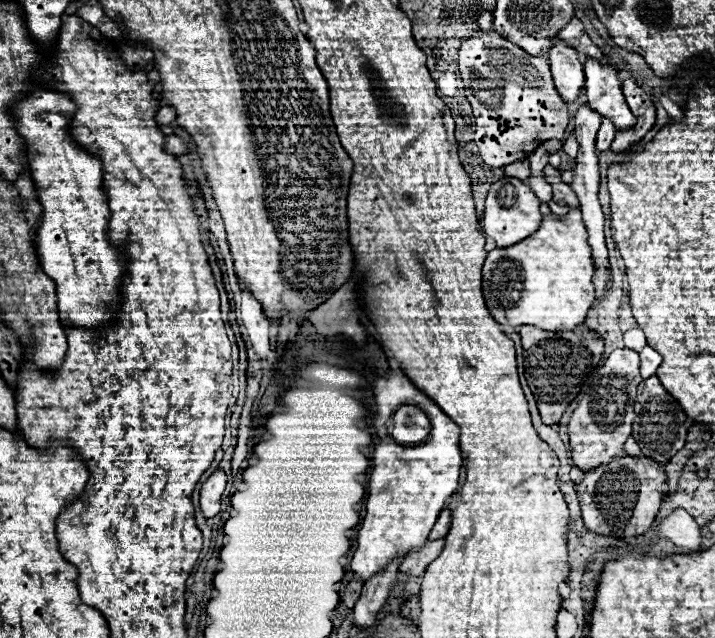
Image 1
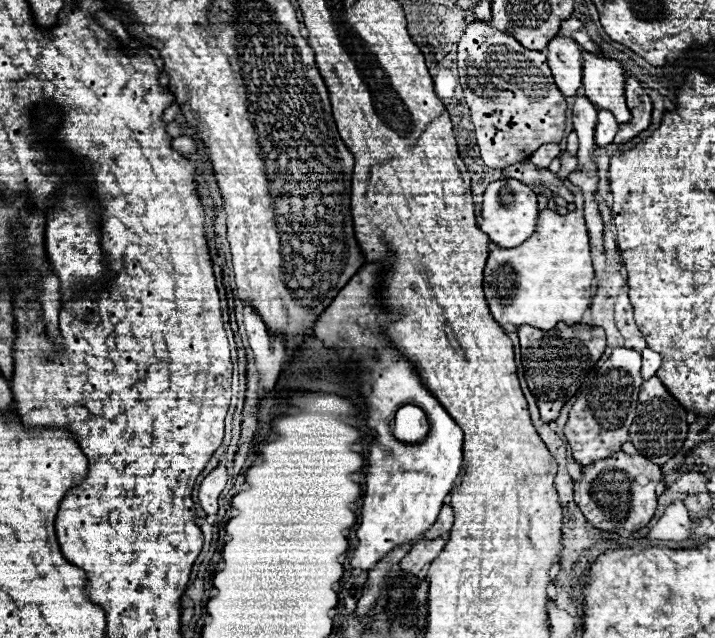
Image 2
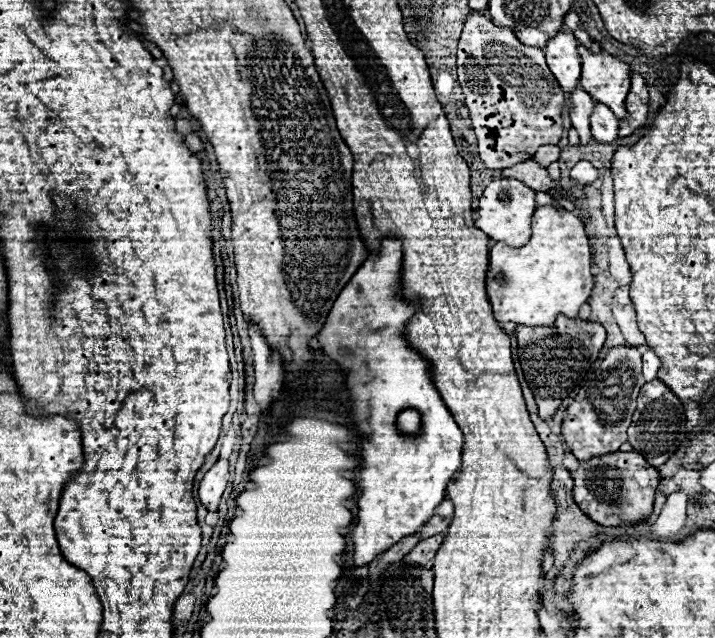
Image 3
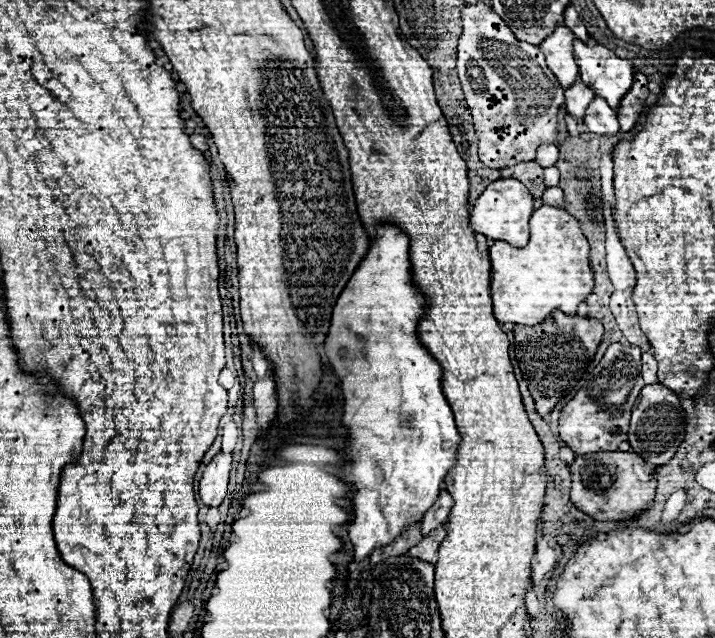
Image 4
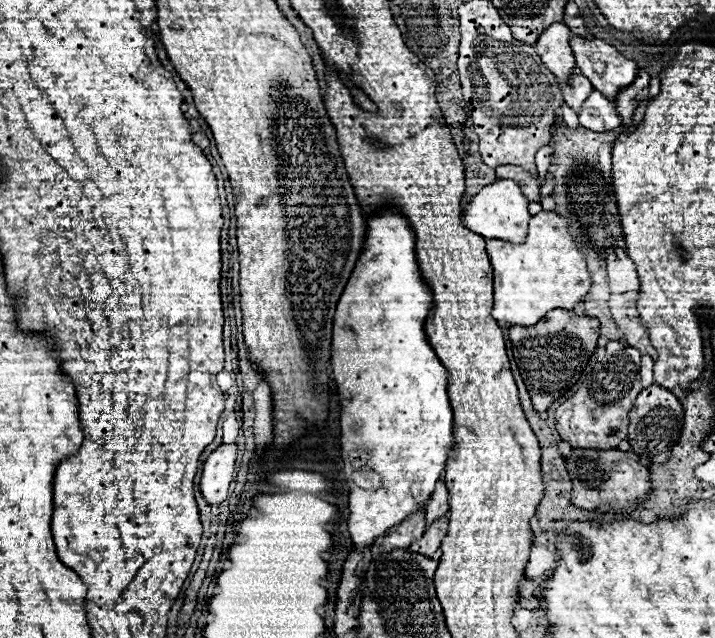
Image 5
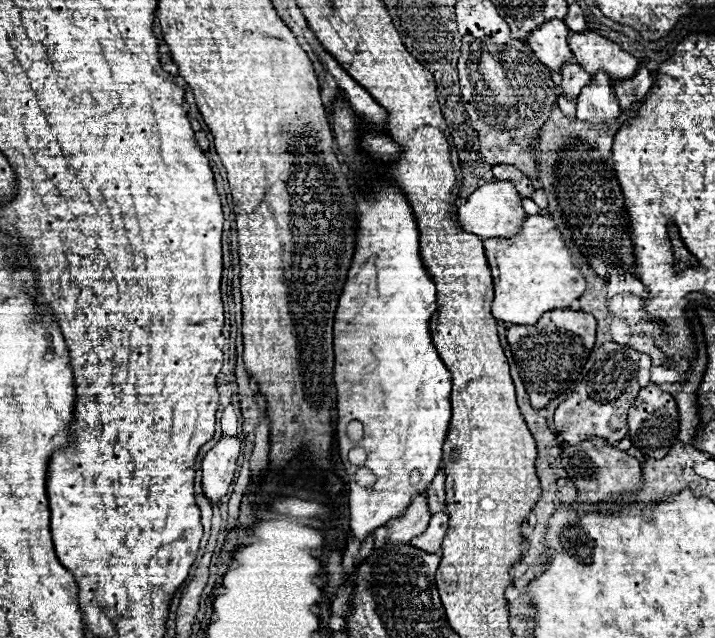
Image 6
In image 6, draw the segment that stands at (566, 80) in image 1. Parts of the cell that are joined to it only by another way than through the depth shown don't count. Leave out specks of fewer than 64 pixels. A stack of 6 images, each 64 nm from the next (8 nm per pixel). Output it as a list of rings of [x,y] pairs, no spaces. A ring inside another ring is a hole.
[[[550,20],[536,28],[526,40],[538,60],[554,72],[560,72],[564,64],[572,62],[572,50],[568,48],[570,28],[562,20]]]

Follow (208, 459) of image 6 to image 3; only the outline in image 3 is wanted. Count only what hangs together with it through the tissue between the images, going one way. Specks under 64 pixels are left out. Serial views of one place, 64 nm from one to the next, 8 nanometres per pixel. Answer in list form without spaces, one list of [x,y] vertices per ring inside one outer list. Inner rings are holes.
[[[220,458],[202,478],[200,486],[198,486],[198,498],[204,504],[206,510],[216,512],[218,510],[218,502],[224,494],[228,482],[228,460]]]

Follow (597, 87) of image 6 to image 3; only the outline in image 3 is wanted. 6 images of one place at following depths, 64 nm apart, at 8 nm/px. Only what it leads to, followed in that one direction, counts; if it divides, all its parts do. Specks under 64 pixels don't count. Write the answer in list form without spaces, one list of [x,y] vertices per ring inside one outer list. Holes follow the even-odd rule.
[[[596,104],[590,126],[592,126],[592,136],[602,144],[608,144],[618,136],[618,118],[604,104]]]

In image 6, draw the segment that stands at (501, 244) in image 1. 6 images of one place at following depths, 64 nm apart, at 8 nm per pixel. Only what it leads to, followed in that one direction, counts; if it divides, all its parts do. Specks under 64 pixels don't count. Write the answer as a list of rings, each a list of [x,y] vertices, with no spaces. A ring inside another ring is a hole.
[[[508,180],[484,184],[470,194],[466,204],[458,206],[458,220],[466,232],[478,234],[480,238],[512,238],[520,232],[522,222],[526,220],[526,212],[520,204],[520,198],[522,196],[516,192],[514,184]]]

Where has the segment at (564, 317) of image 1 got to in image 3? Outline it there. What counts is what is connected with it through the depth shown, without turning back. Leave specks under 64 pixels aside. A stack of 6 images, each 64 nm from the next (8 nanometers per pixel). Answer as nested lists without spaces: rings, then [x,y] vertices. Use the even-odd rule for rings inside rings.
[[[554,206],[536,208],[532,238],[522,248],[496,242],[490,248],[486,292],[498,322],[524,326],[552,326],[558,314],[578,318],[578,310],[590,298],[594,286],[590,246],[584,222],[574,212],[560,214]]]

